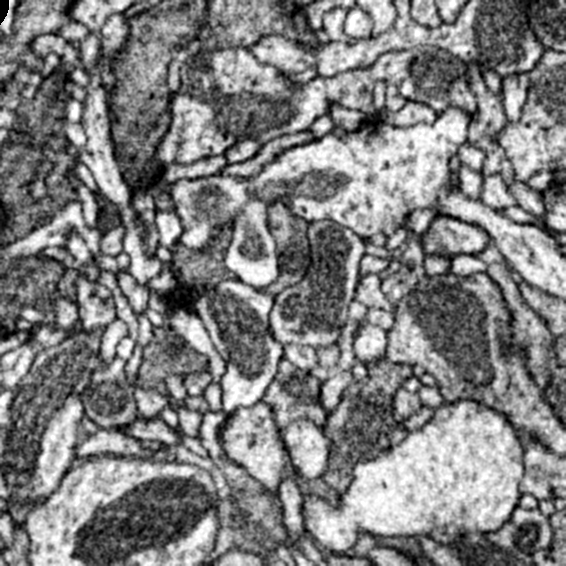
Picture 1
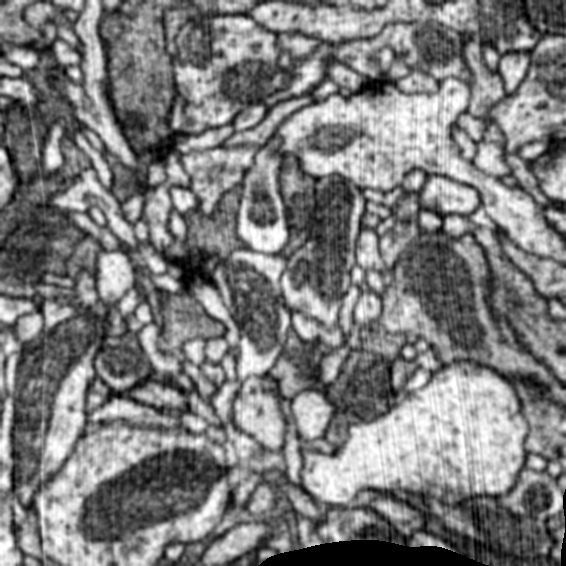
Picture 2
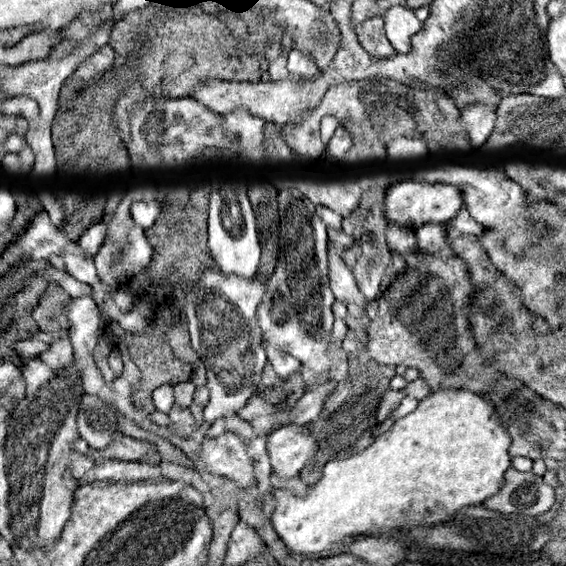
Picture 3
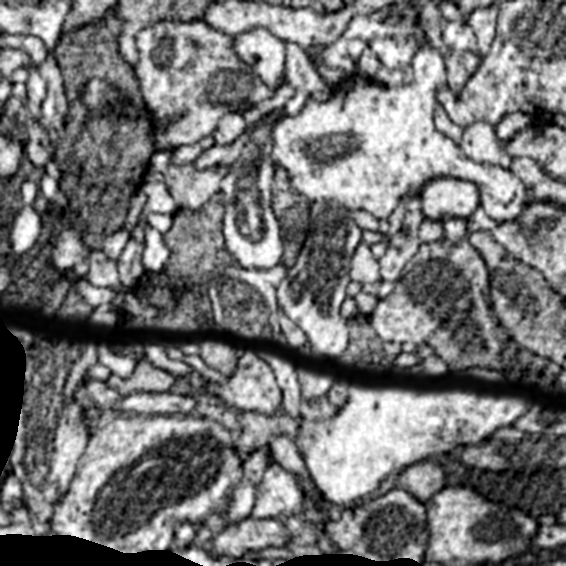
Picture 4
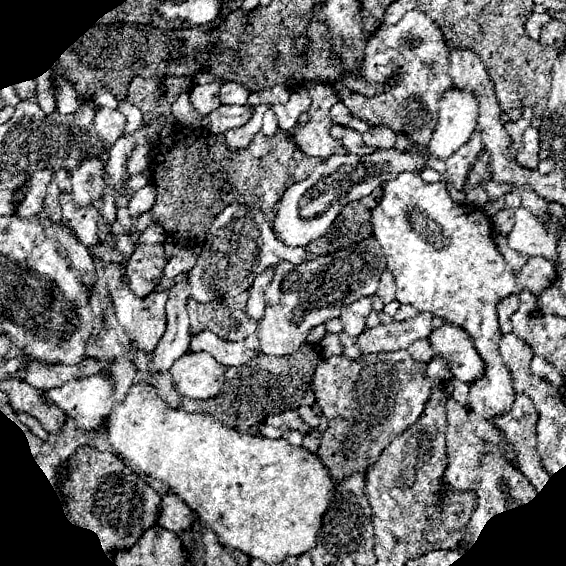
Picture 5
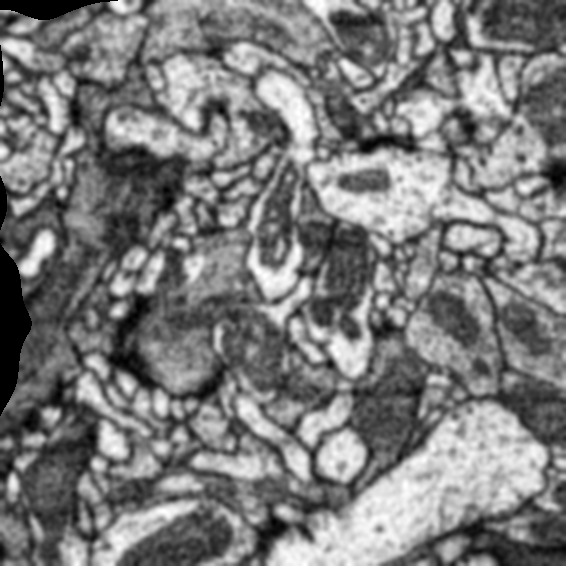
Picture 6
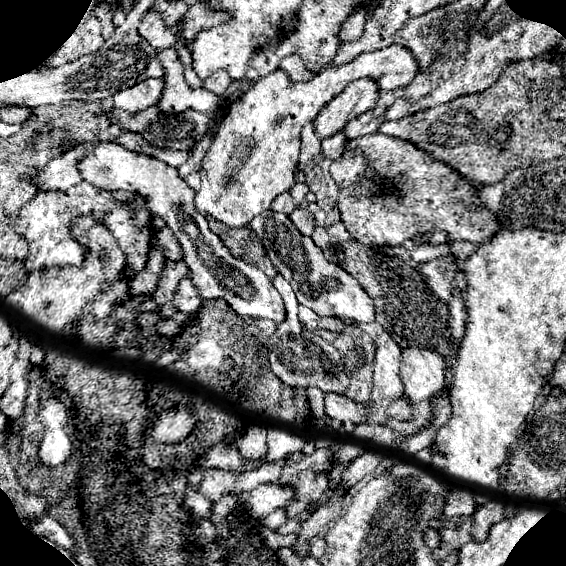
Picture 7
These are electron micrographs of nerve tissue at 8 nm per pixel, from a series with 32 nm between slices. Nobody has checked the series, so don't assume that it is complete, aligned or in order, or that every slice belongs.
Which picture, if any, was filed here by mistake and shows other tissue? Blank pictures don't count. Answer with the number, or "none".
none

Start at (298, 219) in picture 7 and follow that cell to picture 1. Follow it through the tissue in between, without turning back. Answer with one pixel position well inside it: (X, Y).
(369, 293)

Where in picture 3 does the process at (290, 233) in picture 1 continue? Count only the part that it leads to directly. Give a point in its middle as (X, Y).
(264, 200)

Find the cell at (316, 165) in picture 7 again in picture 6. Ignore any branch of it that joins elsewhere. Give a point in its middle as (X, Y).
(416, 282)

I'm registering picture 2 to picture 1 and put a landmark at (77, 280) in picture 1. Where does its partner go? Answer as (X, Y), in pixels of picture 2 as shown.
(95, 246)

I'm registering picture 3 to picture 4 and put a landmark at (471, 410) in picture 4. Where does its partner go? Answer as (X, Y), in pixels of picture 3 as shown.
(440, 491)

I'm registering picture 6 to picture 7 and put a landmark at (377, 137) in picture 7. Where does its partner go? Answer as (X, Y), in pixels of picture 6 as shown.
(478, 283)

